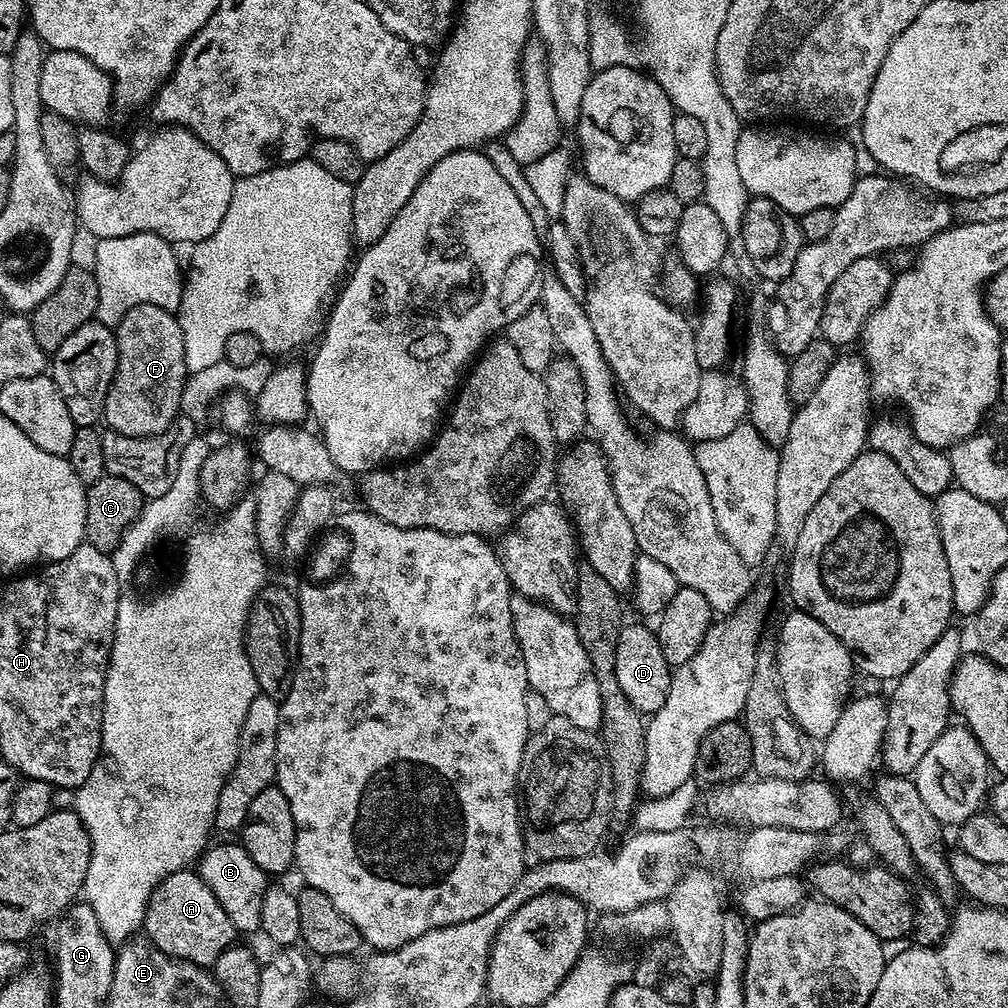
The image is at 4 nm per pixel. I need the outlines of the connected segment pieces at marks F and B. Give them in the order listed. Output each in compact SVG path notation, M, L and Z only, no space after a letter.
M134 306L115 325L118 362L110 390L104 403L103 423L118 434L127 436L157 436L168 429L181 411L180 399L190 375L186 366L186 350L182 346L182 330L175 315L162 306Z
M213 843L198 861L202 882L210 886L214 898L218 898L222 910L226 910L226 918L230 918L237 933L255 933L260 926L264 891L270 887L269 877L258 866L254 866L254 858L246 854L243 844L215 844Z

